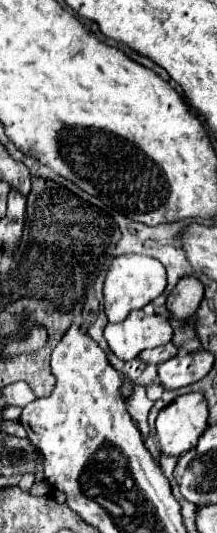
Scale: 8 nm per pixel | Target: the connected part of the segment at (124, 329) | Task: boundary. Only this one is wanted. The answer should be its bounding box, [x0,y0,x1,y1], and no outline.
[105,311,173,359]

